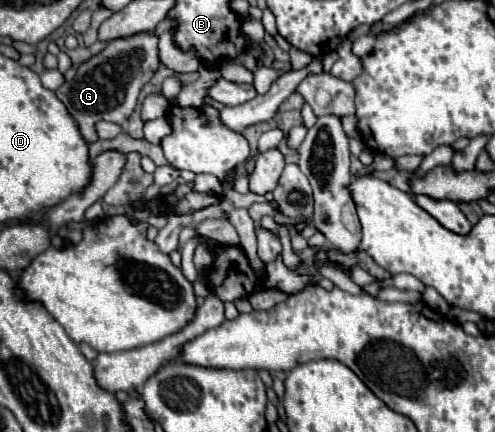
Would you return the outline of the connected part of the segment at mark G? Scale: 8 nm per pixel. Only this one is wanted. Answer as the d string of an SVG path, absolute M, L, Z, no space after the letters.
M141 32L135 36L111 40L105 50L77 68L73 82L65 82L61 88L57 88L57 98L75 116L81 134L89 144L97 140L95 122L109 120L115 124L123 124L135 110L141 88L153 78L161 64L157 42L159 38L155 36L155 32Z

